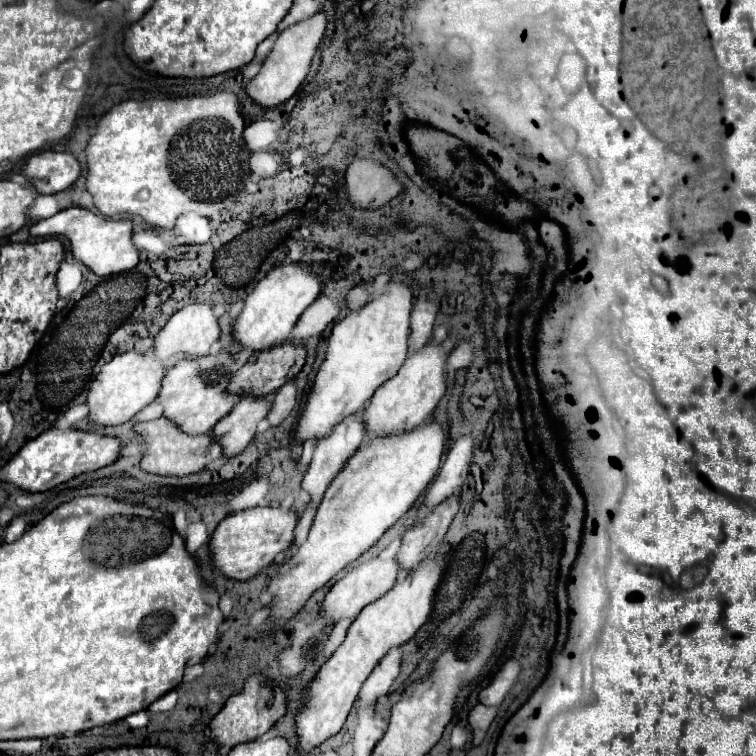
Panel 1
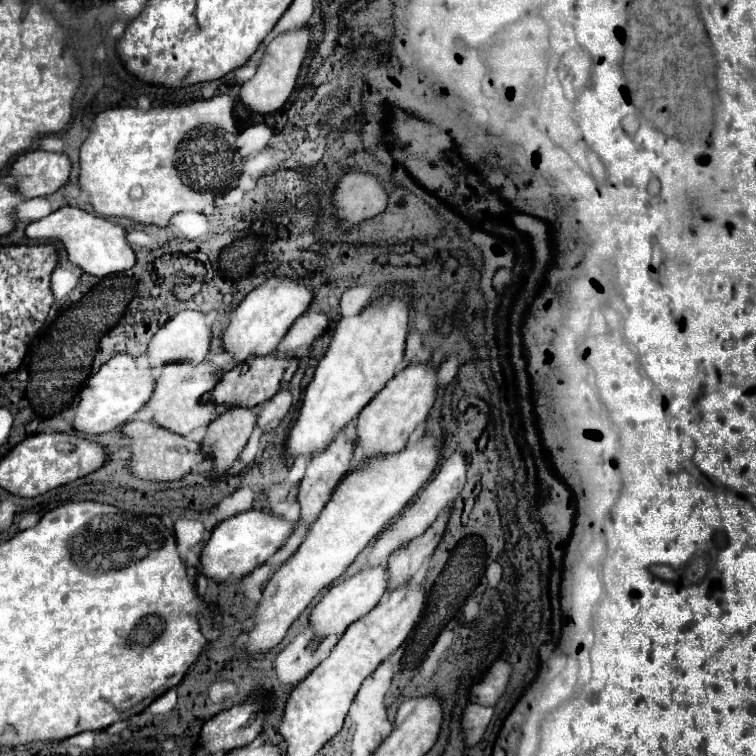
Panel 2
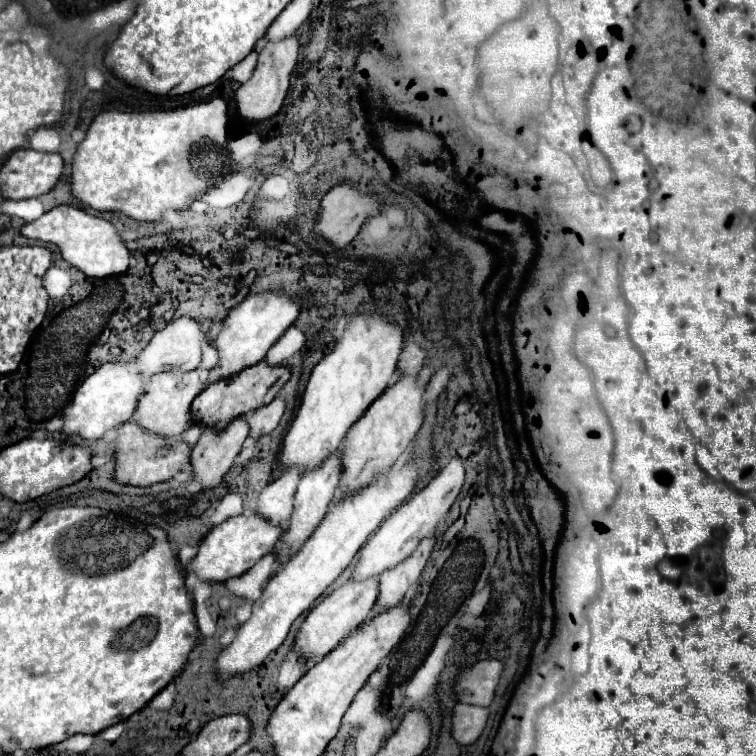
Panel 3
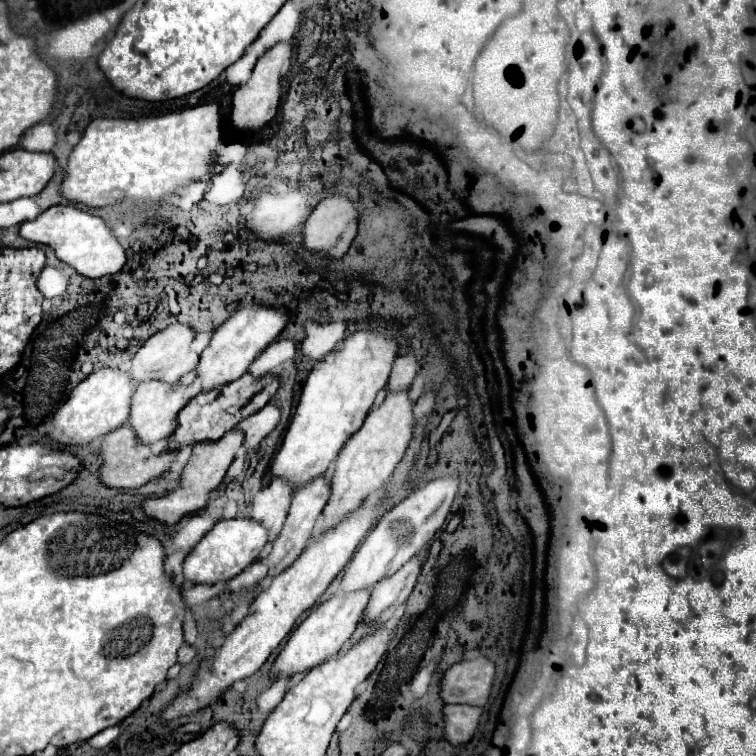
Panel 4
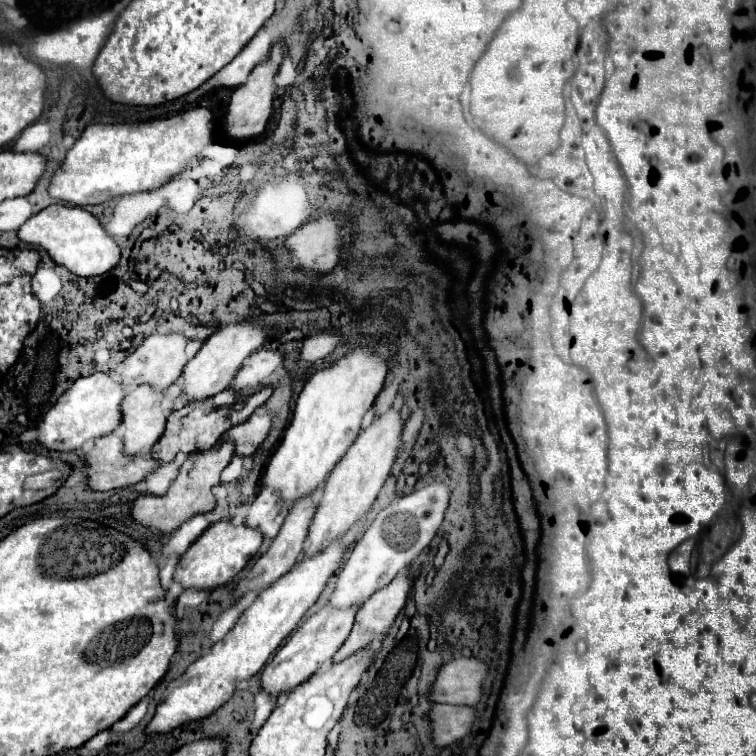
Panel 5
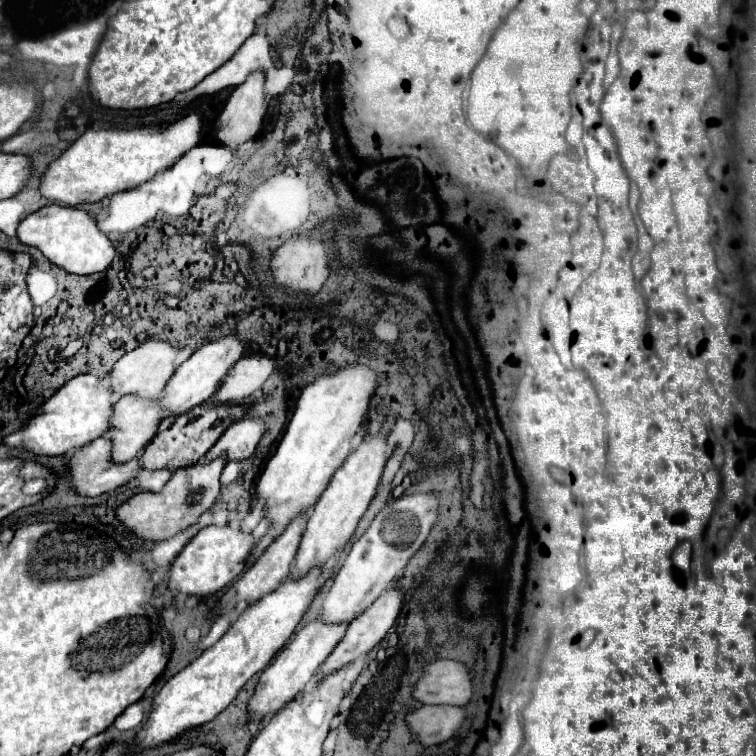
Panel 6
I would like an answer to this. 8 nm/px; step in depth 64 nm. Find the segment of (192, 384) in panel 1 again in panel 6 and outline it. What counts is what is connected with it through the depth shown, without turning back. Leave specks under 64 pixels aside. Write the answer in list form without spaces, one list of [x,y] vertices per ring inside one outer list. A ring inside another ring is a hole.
[[[122,396],[114,404],[114,410],[110,416],[110,428],[106,432],[106,436],[112,440],[112,460],[116,460],[116,464],[120,464],[120,462],[130,462],[130,460],[138,458],[140,452],[144,450],[144,446],[156,434],[156,428],[162,418],[166,418],[166,412],[160,408],[158,400],[142,400],[136,396]]]

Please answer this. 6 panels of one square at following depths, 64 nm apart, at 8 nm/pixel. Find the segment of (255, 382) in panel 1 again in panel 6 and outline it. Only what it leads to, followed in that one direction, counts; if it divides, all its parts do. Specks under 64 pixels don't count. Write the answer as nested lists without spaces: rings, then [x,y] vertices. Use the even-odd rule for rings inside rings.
[[[196,406],[192,408],[188,414],[182,416],[166,416],[160,422],[160,428],[156,432],[156,436],[146,444],[142,456],[138,458],[140,466],[144,470],[160,470],[160,468],[168,468],[168,470],[178,470],[190,464],[196,464],[214,444],[216,440],[222,436],[222,432],[236,420],[242,418],[244,414],[244,406],[234,408],[234,406]]]

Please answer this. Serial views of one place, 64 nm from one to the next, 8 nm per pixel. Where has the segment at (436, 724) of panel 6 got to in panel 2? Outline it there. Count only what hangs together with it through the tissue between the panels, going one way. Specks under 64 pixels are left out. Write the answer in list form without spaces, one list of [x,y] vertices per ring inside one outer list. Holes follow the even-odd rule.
[[[468,704],[462,710],[462,734],[464,734],[464,744],[466,746],[476,746],[486,732],[490,718],[494,714],[494,708],[486,708],[480,704]]]

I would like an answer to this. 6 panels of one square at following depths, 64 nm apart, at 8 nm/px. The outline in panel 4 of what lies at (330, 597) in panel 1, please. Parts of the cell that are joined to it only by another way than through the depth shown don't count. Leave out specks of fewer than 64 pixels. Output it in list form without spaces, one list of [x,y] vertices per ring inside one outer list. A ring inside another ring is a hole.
[[[360,590],[360,592],[352,592],[352,594],[332,596],[330,600],[320,604],[316,610],[312,610],[310,616],[294,630],[294,634],[290,636],[290,640],[286,642],[286,646],[274,660],[274,664],[270,668],[270,676],[272,678],[282,678],[282,676],[294,678],[298,674],[310,672],[312,668],[320,666],[324,660],[338,654],[340,648],[354,634],[358,622],[362,620],[362,612],[364,612],[368,600],[370,600],[370,590]]]

